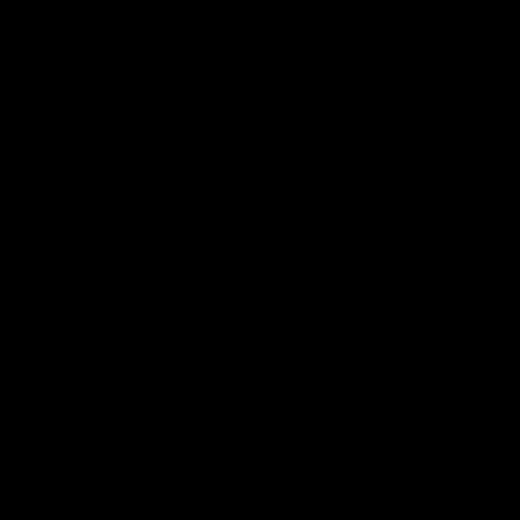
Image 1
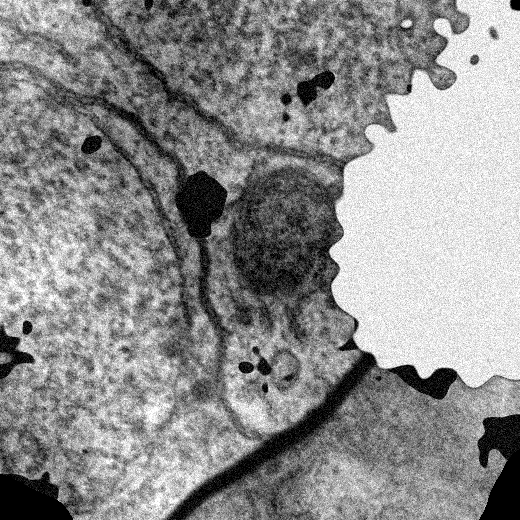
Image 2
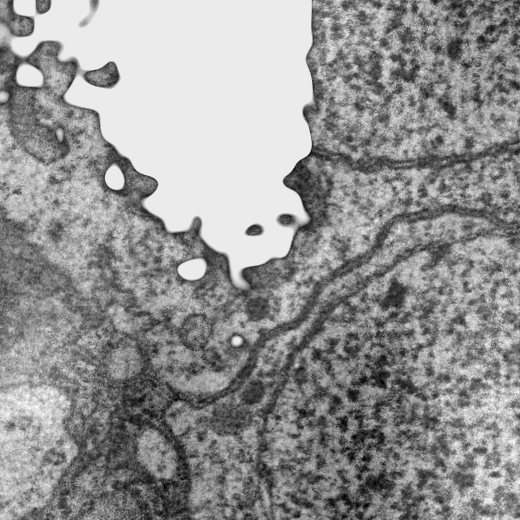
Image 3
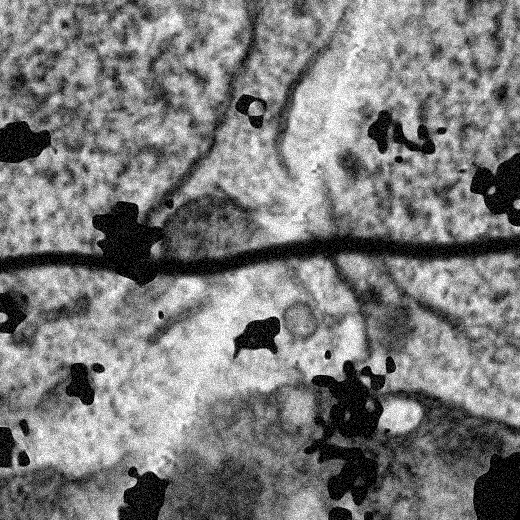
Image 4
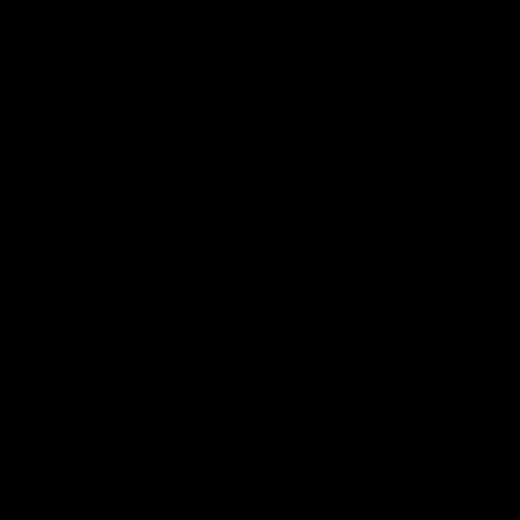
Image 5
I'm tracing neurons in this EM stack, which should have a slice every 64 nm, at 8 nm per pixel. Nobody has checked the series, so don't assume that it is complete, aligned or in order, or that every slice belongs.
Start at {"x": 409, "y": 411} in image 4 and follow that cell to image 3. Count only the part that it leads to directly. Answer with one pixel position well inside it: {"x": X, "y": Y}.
{"x": 159, "y": 455}

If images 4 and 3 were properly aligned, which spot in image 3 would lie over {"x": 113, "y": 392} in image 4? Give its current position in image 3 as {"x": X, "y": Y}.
{"x": 72, "y": 190}

